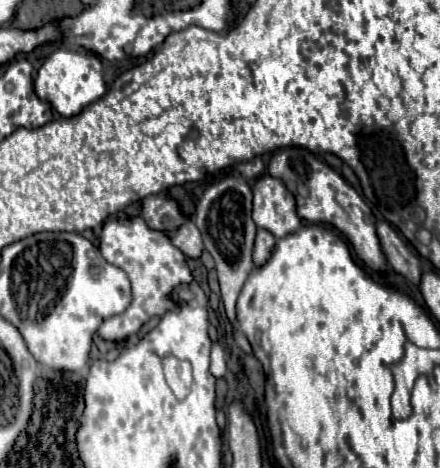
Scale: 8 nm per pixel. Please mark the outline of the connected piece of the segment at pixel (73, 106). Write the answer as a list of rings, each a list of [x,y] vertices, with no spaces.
[[[60,48],[54,50],[38,68],[34,78],[34,90],[38,98],[48,100],[62,116],[74,116],[88,104],[96,102],[106,94],[106,84],[102,76],[102,64],[96,54],[88,54],[76,48]]]

